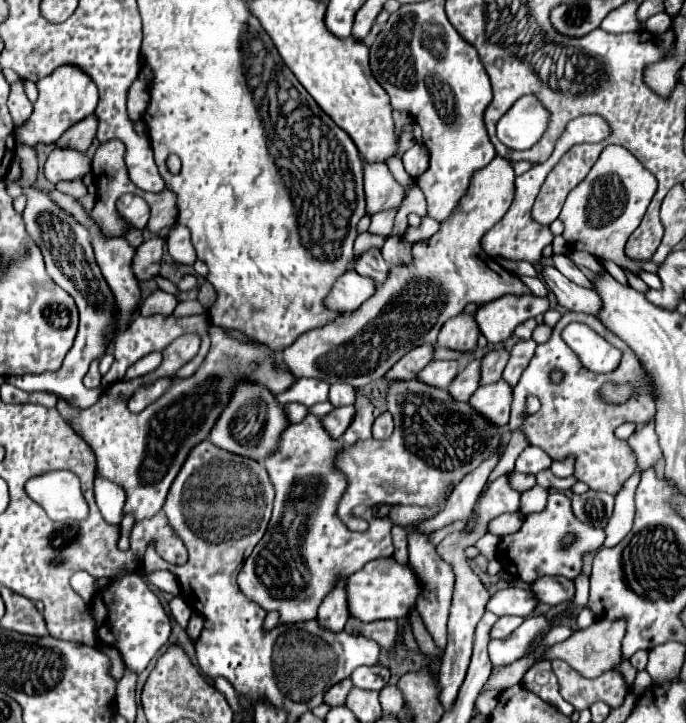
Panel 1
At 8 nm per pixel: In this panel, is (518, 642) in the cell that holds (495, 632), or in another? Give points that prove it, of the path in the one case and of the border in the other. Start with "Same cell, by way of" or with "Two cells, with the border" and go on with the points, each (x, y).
Two cells, with the border (491, 640), (505, 639), (508, 635), (510, 635), (510, 633), (513, 633), (524, 622), (524, 618)

